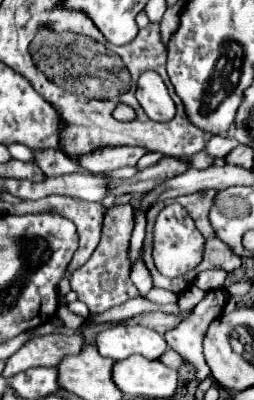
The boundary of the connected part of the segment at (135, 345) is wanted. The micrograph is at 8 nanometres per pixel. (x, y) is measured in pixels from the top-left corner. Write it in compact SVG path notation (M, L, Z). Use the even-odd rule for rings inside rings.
M108 325L96 335L96 347L102 357L114 361L134 353L140 353L146 359L158 359L168 349L160 333L142 325Z

